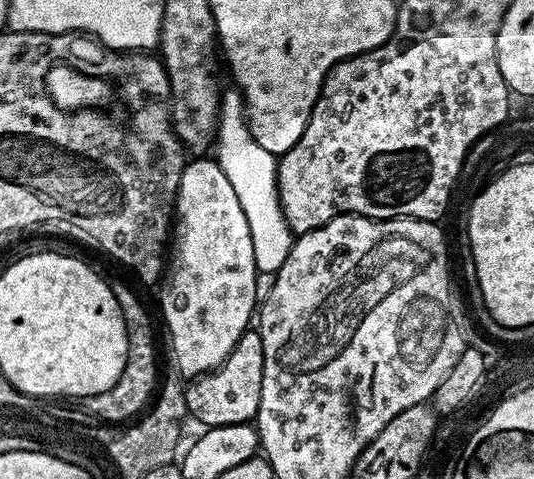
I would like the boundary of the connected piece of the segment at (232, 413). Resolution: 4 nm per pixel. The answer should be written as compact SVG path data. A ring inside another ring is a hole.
M248 329L236 341L232 353L214 371L191 378L185 384L189 418L203 428L249 424L257 420L260 389L264 385L264 341L256 329Z

